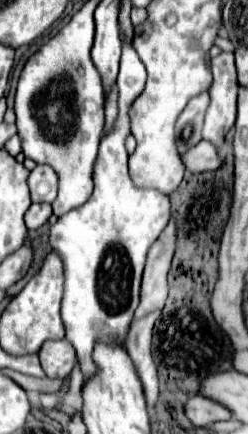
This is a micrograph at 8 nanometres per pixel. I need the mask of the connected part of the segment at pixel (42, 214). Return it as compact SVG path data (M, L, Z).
M31 204L31 208L25 212L25 224L29 230L41 228L51 216L51 204Z

